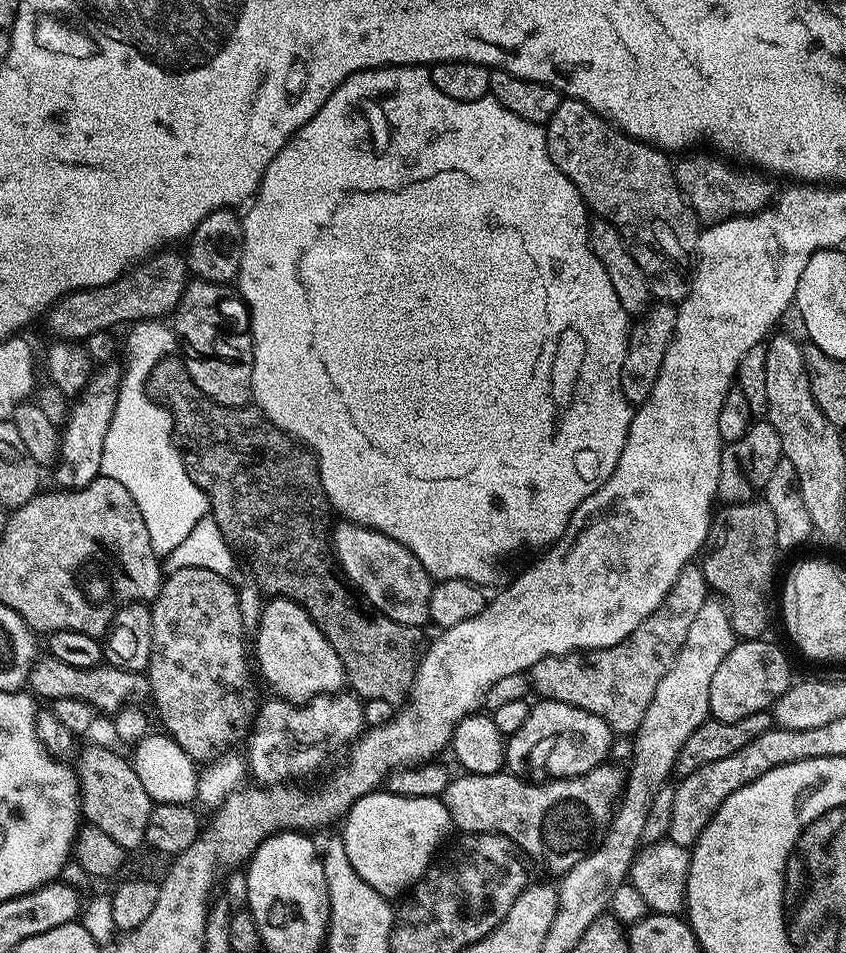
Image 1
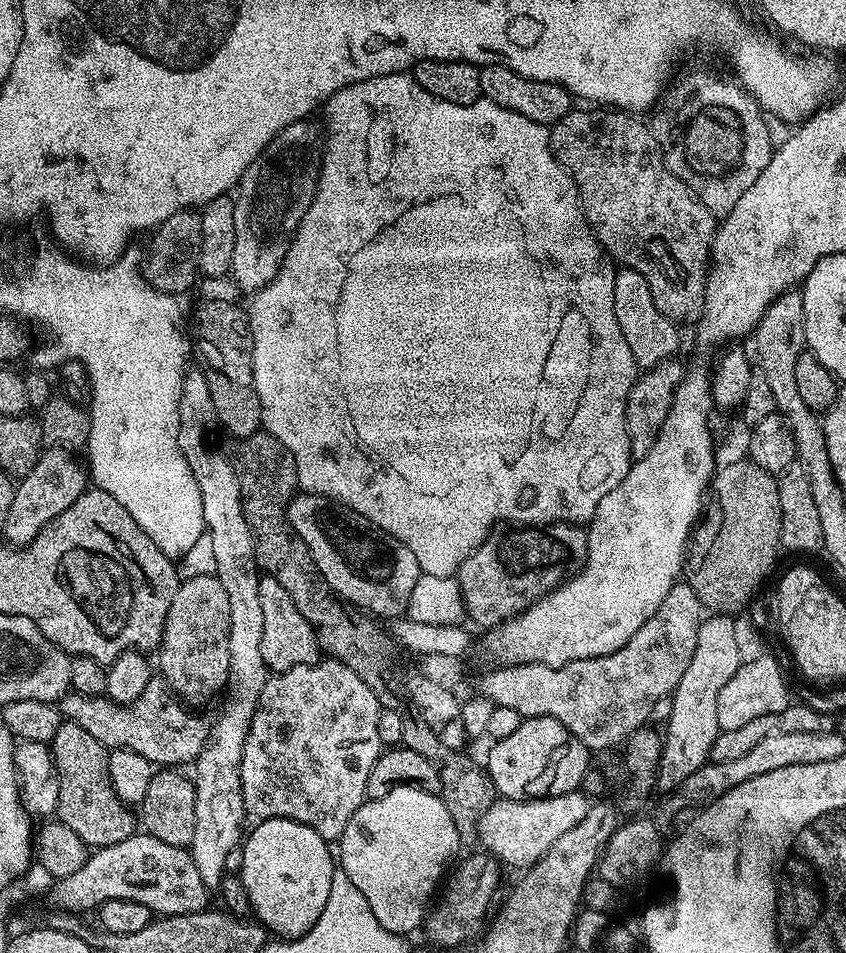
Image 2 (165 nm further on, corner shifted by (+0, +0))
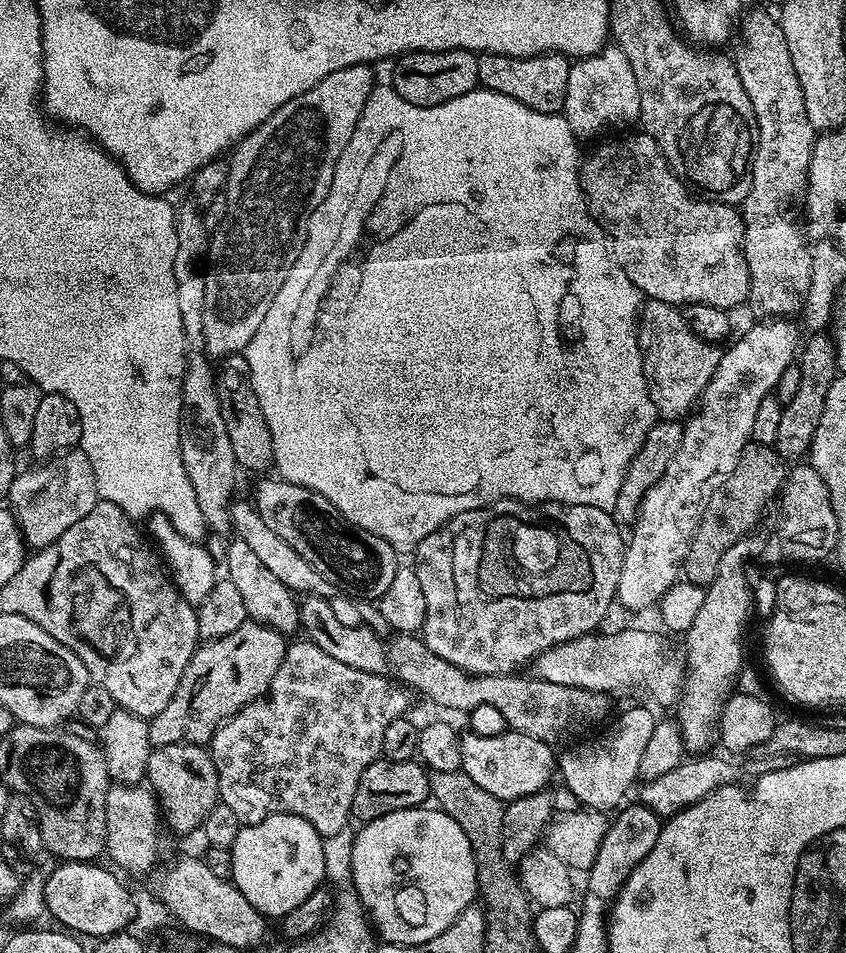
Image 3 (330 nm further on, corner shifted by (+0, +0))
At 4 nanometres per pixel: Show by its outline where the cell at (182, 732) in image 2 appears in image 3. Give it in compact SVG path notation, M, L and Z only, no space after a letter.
M255 622L238 626L234 634L226 634L217 640L201 643L178 682L178 690L174 690L174 698L170 698L166 708L148 721L148 733L152 745L158 748L171 744L207 745L225 720L229 720L235 712L242 710L259 696L268 693L274 674L278 674L278 666L282 666L282 658L288 645L285 633Z

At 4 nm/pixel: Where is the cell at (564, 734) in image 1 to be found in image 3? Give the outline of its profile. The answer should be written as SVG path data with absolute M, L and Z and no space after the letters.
M511 730L498 734L494 738L482 738L482 734L465 731L460 736L460 767L466 775L474 778L486 794L509 802L547 789L548 779L554 776L558 760L553 745L545 740L530 738L530 734Z

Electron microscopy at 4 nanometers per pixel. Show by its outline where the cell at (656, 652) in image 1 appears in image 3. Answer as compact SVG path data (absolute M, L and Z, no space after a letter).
M396 634L391 638L393 640L386 644L391 673L409 689L417 688L422 695L429 696L440 708L453 708L466 714L474 710L474 706L495 706L502 718L506 718L511 731L530 734L530 738L545 740L550 745L555 745L556 740L571 741L583 737L588 734L583 732L590 731L608 712L609 697L603 692L520 676L524 674L472 676L438 658L438 654L429 650L419 635Z

